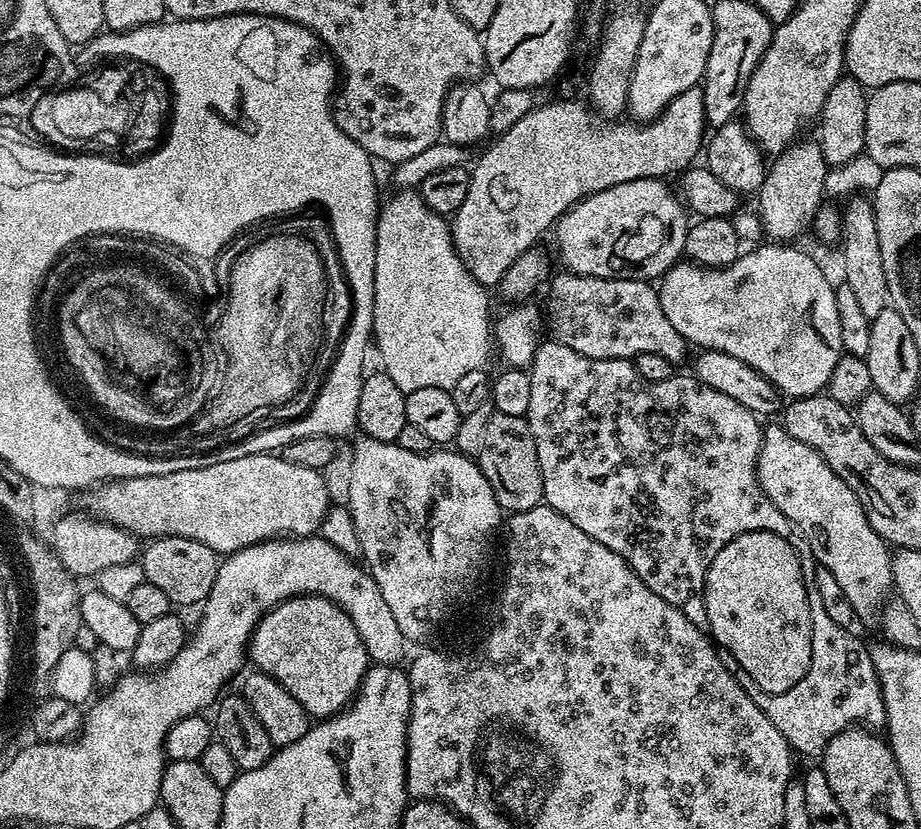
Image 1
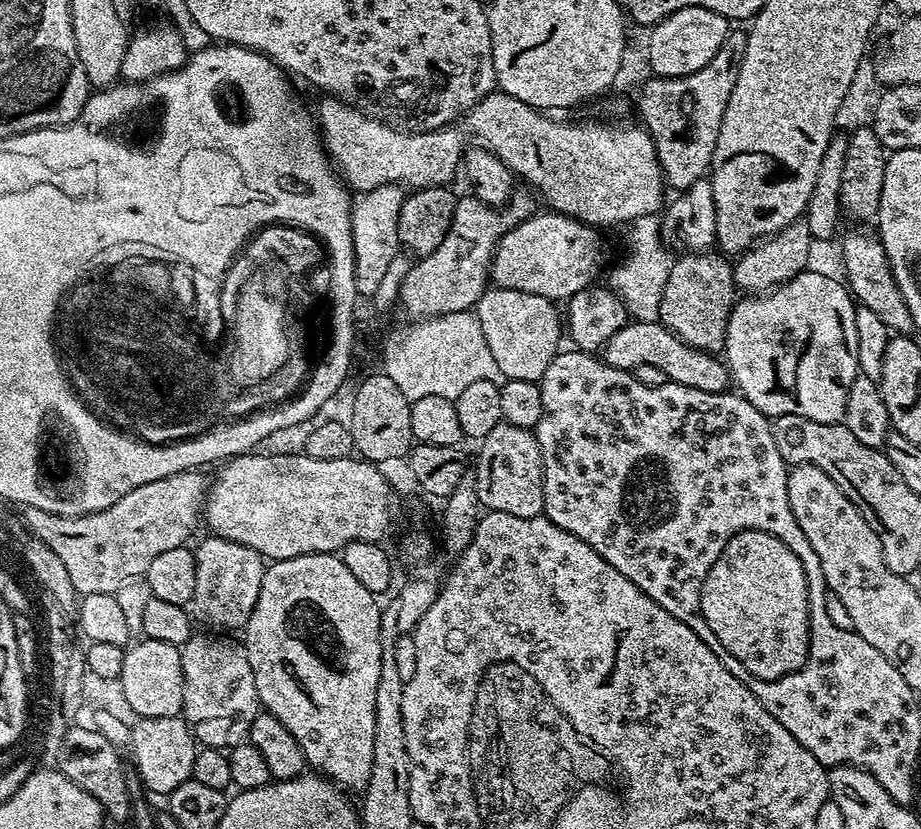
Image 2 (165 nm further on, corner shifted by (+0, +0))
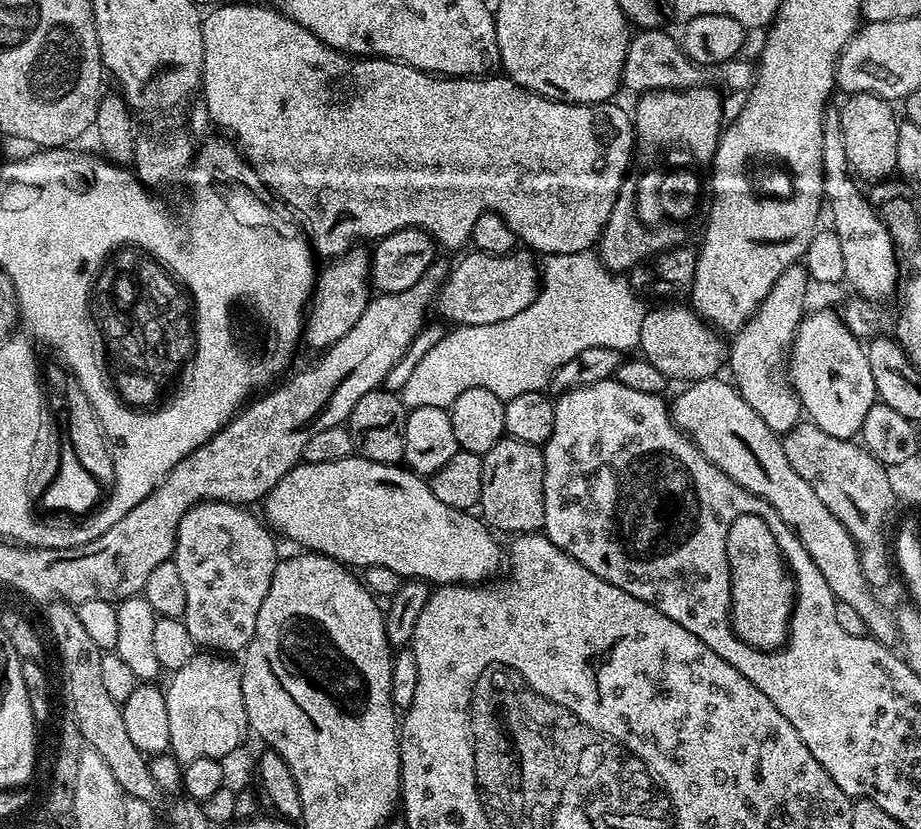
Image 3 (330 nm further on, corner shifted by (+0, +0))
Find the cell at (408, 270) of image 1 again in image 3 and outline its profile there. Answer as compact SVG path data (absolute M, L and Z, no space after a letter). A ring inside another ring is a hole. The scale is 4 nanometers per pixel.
M592 250L578 254L554 254L543 262L540 292L536 300L522 310L522 314L514 314L514 318L494 322L490 326L461 324L448 330L452 332L446 333L433 348L425 350L424 357L413 366L412 373L404 380L402 399L405 408L411 410L418 406L438 406L451 409L458 394L471 388L485 388L506 402L510 398L518 398L518 394L544 392L551 385L552 375L566 366L570 358L582 354L582 350L602 346L624 354L626 350L639 347L646 306L643 306L643 299L625 277L609 271Z

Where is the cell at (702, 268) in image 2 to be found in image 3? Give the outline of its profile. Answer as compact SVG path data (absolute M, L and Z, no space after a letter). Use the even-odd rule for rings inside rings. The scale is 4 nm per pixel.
M680 304L656 308L653 312L652 309L645 311L638 348L643 359L648 360L650 366L662 370L662 374L672 382L713 379L719 373L716 371L723 369L726 364L725 337L711 324L701 320L691 307L683 308Z

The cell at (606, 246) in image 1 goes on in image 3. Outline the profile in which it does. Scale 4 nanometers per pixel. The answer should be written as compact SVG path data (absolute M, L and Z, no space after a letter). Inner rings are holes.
M475 250L469 252L469 256L462 257L450 268L434 301L435 311L440 311L449 320L449 325L490 326L514 318L514 314L522 314L522 310L536 300L542 272L527 251L517 250L511 256L491 256Z

